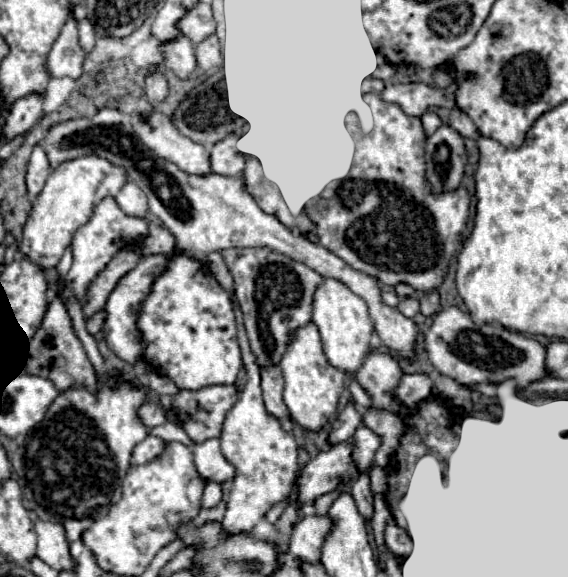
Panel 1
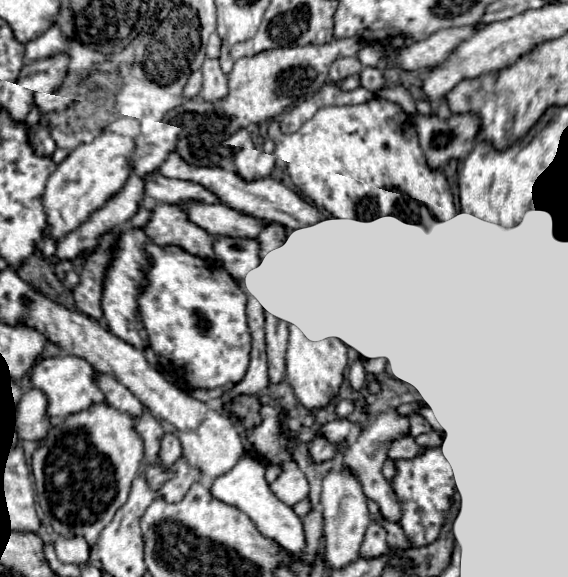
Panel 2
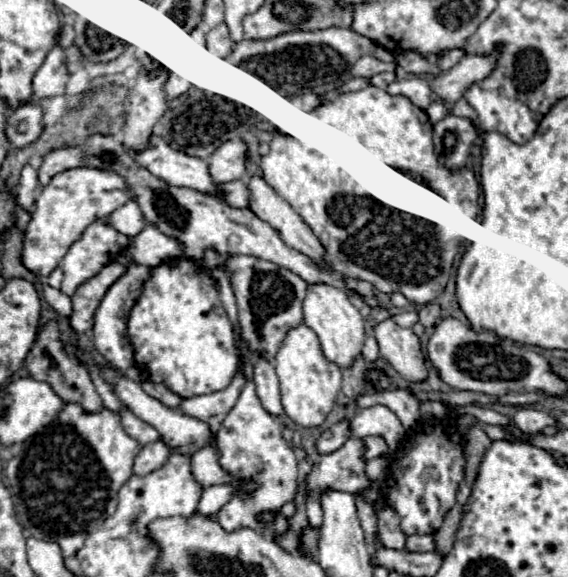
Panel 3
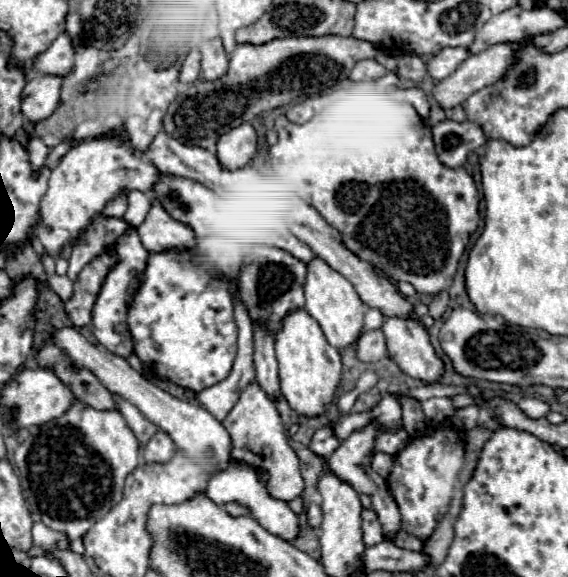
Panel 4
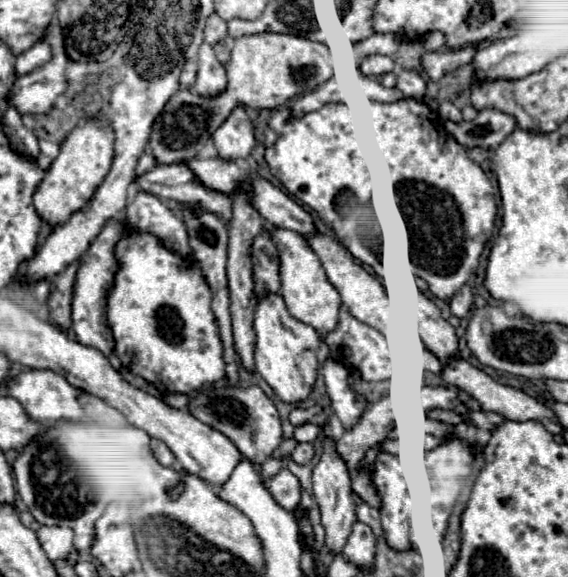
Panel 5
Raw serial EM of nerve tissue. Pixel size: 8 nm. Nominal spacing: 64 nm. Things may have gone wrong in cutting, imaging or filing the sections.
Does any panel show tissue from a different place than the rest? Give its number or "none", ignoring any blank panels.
none

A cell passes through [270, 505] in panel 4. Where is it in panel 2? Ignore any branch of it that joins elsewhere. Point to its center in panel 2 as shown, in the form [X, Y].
[244, 486]

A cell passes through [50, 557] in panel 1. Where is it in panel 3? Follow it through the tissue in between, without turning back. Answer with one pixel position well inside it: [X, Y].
[45, 558]

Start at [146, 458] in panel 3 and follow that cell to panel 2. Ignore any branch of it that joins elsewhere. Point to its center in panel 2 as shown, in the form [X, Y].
[170, 453]

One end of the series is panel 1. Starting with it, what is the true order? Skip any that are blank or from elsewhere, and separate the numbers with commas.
1, 3, 4, 2, 5

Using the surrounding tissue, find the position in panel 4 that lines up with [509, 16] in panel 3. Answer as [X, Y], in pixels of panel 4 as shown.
[505, 24]

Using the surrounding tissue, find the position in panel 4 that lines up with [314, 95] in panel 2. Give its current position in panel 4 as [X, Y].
[331, 90]

